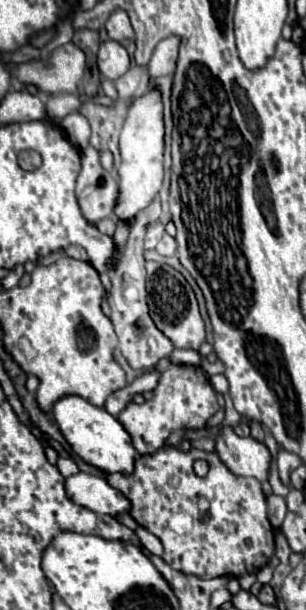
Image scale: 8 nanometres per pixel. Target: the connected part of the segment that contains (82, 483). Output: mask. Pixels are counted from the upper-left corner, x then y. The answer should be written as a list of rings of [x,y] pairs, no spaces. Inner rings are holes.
[[[76,473],[64,481],[64,489],[70,501],[92,509],[94,513],[118,515],[128,513],[130,501],[116,489],[112,489],[106,479],[90,475],[90,473]]]

